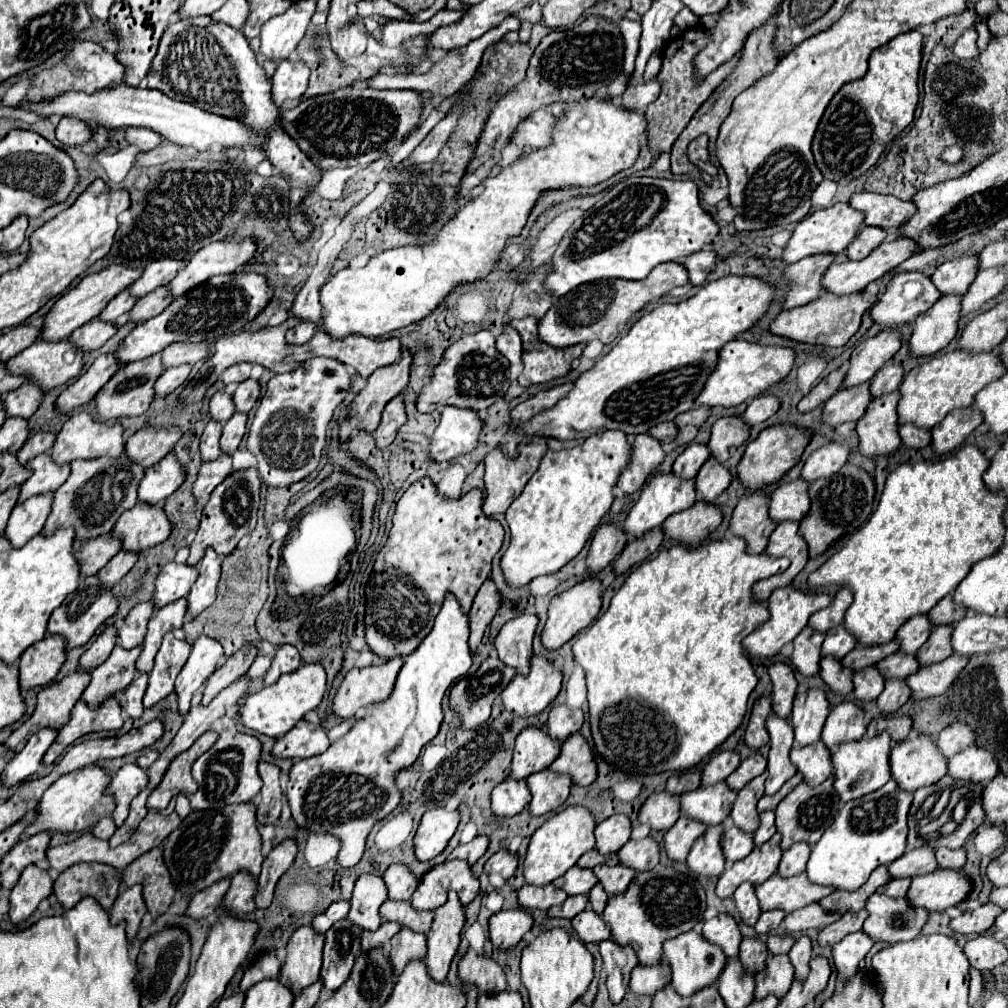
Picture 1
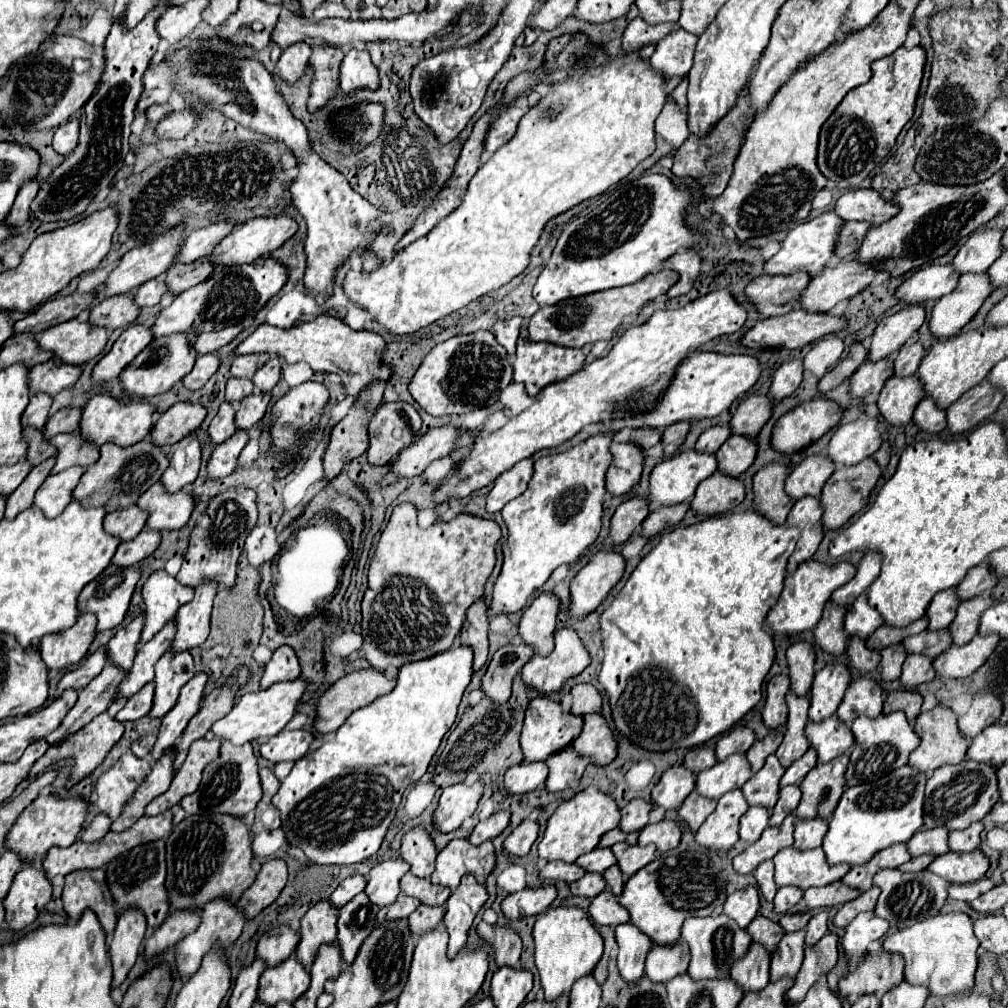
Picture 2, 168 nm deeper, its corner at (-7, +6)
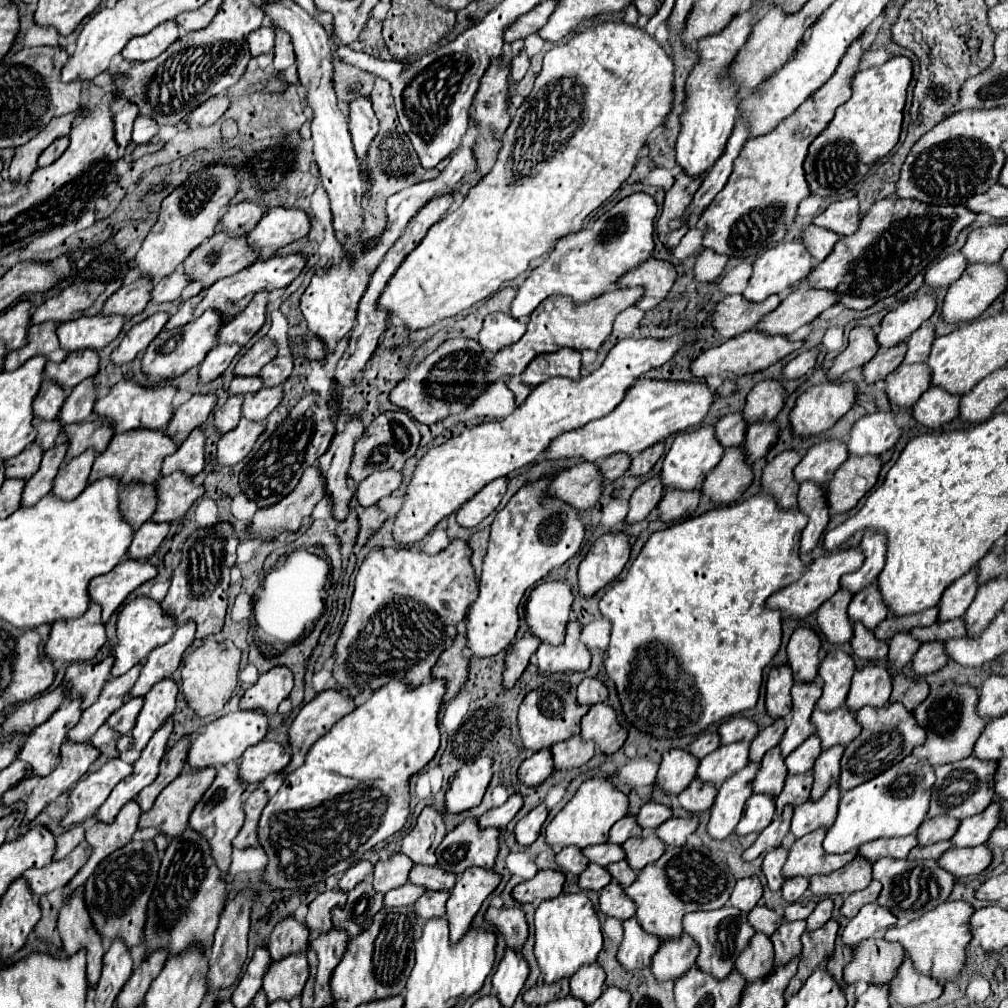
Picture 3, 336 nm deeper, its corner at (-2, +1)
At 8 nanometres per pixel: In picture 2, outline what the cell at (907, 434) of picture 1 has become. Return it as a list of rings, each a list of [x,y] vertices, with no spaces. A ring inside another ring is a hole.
[[[923,398],[919,402],[919,406],[915,408],[913,414],[913,422],[919,426],[919,430],[929,432],[929,434],[939,434],[941,430],[945,430],[947,420],[945,420],[945,410],[937,408],[933,400]]]

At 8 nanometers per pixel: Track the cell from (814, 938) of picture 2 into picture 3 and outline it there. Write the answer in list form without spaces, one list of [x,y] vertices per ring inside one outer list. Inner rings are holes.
[[[828,897],[828,899],[822,899],[822,901],[816,905],[816,909],[810,913],[810,917],[806,919],[808,931],[814,931],[814,929],[822,927],[822,925],[832,917],[832,907],[834,907],[834,903],[832,903],[830,897]]]

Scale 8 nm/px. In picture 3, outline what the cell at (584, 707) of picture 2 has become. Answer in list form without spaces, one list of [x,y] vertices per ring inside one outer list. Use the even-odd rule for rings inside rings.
[[[586,677],[578,685],[578,703],[580,705],[596,705],[608,701],[608,685],[596,677]]]

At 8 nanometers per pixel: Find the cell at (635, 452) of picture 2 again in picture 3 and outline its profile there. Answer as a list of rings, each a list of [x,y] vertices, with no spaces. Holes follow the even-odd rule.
[[[578,463],[564,473],[558,473],[546,489],[546,497],[560,499],[566,505],[582,511],[594,507],[602,493],[600,469],[592,463]]]

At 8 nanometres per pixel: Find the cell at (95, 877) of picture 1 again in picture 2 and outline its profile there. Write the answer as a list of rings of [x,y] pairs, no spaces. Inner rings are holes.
[[[83,870],[83,872],[71,872],[65,876],[65,888],[63,888],[63,906],[65,912],[77,920],[85,908],[95,910],[103,930],[107,936],[113,932],[117,922],[117,910],[115,900],[111,900],[111,892],[107,888],[105,870]]]

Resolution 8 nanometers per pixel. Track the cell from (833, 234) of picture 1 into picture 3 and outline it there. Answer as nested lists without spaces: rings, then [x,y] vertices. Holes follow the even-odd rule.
[[[782,241],[754,261],[752,275],[748,279],[746,289],[742,291],[742,297],[752,301],[752,303],[760,303],[774,293],[780,293],[788,287],[796,287],[798,281],[802,281],[802,277],[806,277],[810,273],[812,265],[814,265],[814,259],[810,257],[810,253],[804,249],[804,245],[800,241],[792,241],[792,243]]]

